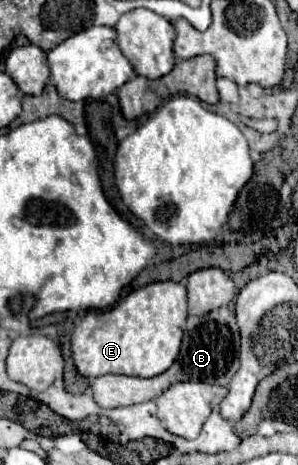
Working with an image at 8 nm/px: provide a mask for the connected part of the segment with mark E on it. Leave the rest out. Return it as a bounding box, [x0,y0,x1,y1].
[71,280,187,396]

